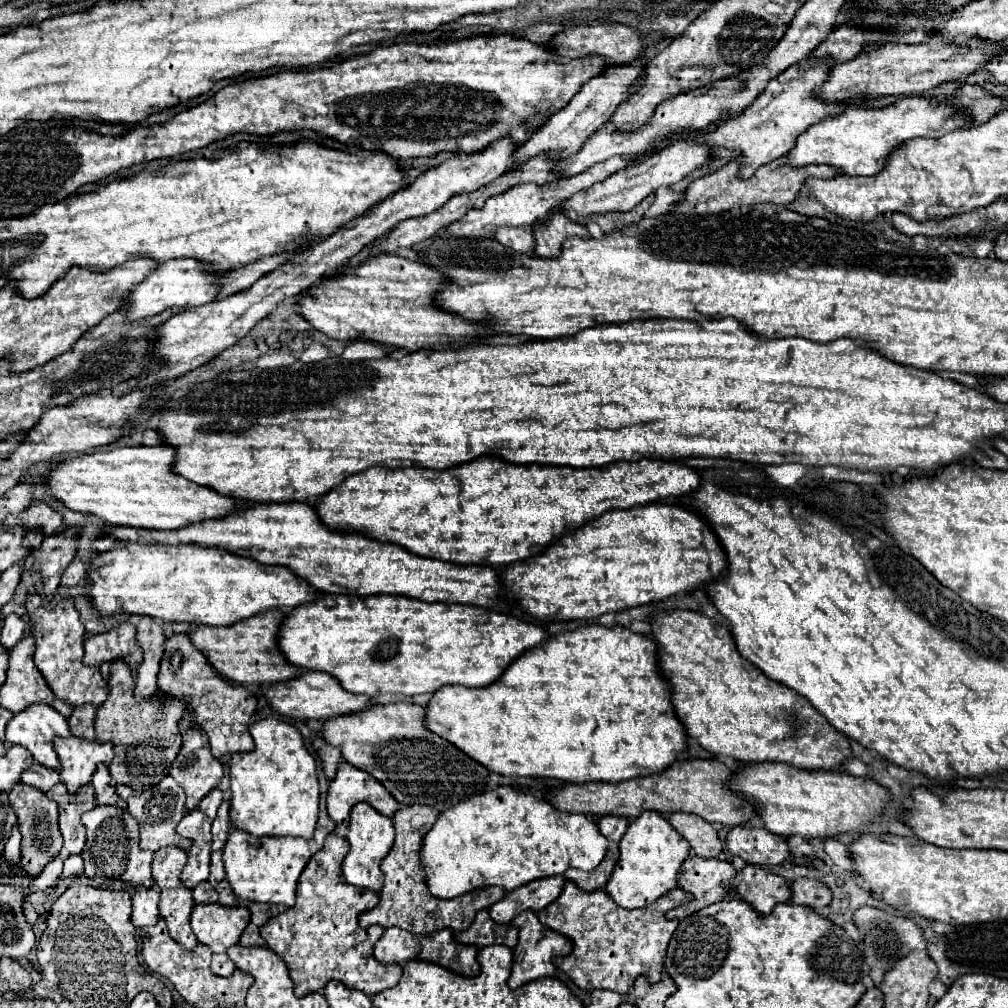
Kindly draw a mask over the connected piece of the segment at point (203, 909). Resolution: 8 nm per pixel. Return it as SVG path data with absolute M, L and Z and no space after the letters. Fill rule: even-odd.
M195 904L191 914L191 928L201 944L213 950L211 970L217 976L229 976L235 964L227 956L227 948L239 942L241 932L249 924L249 910L245 906Z

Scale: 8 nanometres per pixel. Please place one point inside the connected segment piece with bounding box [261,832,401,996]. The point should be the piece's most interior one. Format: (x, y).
(319, 939)

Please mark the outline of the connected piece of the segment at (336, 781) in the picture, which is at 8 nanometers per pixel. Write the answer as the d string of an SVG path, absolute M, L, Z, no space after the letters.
M343 760L337 776L329 784L327 812L337 824L347 824L349 812L357 802L367 802L385 816L393 816L399 808L395 798L387 788L383 788L383 784L379 784L379 780Z

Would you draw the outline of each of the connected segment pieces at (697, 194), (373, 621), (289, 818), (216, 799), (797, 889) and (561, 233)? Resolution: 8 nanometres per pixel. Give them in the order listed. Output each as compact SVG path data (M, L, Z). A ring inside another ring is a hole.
M779 158L775 162L765 164L763 168L757 168L751 178L741 180L741 178L737 178L737 162L727 162L717 172L691 182L691 186L685 192L685 198L675 206L673 212L681 212L681 214L719 214L719 212L731 210L735 206L755 206L755 204L761 204L761 202L787 204L799 194L805 178L809 178L809 176L833 178L835 174L837 172L833 168L815 166L815 164L807 166L807 168L791 168L791 166L787 166L785 158Z
M321 594L317 602L295 608L295 612L283 620L283 628L279 630L279 648L283 648L287 660L297 668L333 674L347 692L373 698L387 692L405 696L437 692L447 684L485 688L493 684L523 652L545 644L549 638L551 636L543 626L467 604L429 604L391 594Z
M277 718L251 724L255 750L231 758L231 822L253 836L313 838L319 818L317 762L303 744L299 730Z
M213 788L213 790L199 802L199 808L201 808L209 818L215 818L221 800L223 800L223 792L221 792L219 788Z
M813 878L795 880L791 884L791 890L793 890L793 896L791 896L793 904L803 904L813 910L821 910L821 908L829 906L829 902L833 898L833 892L825 884L821 884L819 880L813 880Z
M555 214L551 216L551 224L543 224L543 228L535 228L533 236L537 240L537 256L541 258L557 258L561 254L561 246L563 242L571 236L573 228L577 228L579 224L565 220L561 222L563 214Z

